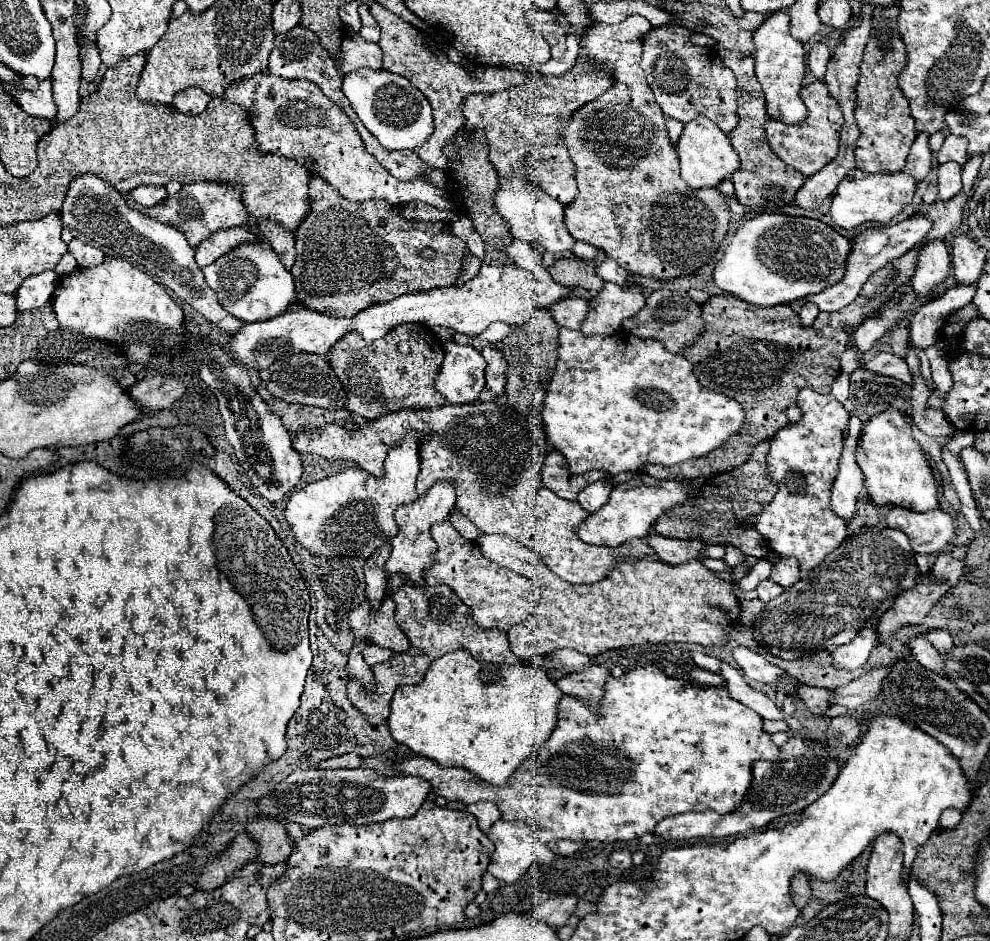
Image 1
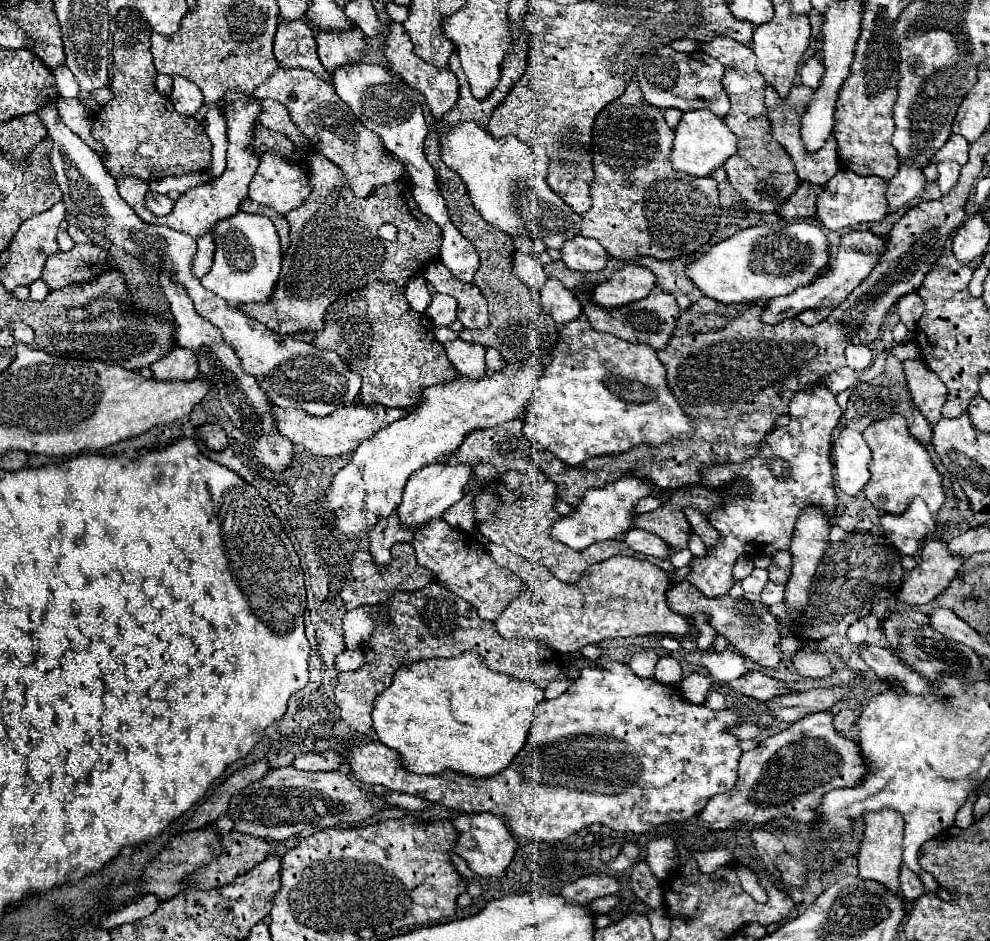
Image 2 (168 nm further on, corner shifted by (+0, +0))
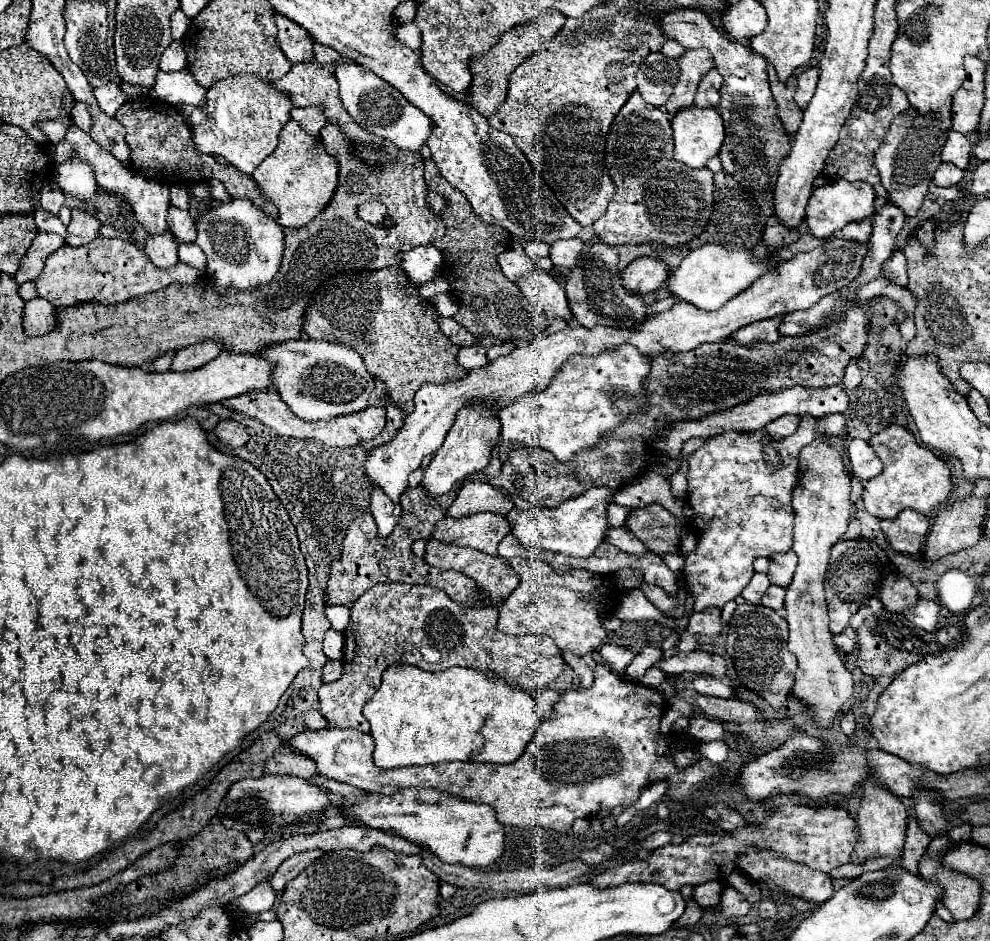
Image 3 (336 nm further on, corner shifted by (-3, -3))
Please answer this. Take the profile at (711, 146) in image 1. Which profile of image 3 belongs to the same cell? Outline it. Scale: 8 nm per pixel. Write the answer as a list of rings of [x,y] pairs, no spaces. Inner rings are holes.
[[[689,107],[671,117],[675,159],[687,167],[701,169],[719,153],[725,139],[723,119],[715,109]]]

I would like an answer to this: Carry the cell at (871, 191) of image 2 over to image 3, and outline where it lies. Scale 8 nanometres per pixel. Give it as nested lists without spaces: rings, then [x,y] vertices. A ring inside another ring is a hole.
[[[845,179],[827,183],[821,187],[815,187],[815,191],[809,197],[807,209],[805,209],[805,223],[809,227],[809,233],[817,239],[827,239],[835,231],[841,231],[851,221],[861,221],[865,217],[871,217],[875,211],[875,193],[869,183],[849,183]]]

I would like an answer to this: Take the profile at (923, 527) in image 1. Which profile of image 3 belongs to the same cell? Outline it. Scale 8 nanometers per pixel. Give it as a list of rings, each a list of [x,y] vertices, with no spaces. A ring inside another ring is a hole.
[[[905,509],[895,519],[883,519],[881,531],[895,553],[917,555],[929,535],[929,519],[915,509]]]

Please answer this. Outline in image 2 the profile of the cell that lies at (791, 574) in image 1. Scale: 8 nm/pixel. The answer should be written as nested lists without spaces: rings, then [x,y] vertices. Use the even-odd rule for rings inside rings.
[[[778,552],[772,556],[772,564],[768,568],[770,580],[776,584],[786,584],[792,570],[792,556],[790,552]]]

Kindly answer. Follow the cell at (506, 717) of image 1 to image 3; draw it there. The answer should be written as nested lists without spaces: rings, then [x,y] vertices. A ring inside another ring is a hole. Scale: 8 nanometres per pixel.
[[[391,665],[383,673],[381,687],[363,707],[363,715],[371,725],[369,735],[375,741],[373,761],[381,769],[431,765],[443,761],[473,761],[473,763],[513,763],[537,731],[539,719],[535,715],[533,697],[525,689],[511,689],[505,679],[493,675],[491,679],[475,669],[451,667],[441,673],[421,671],[413,665]]]

